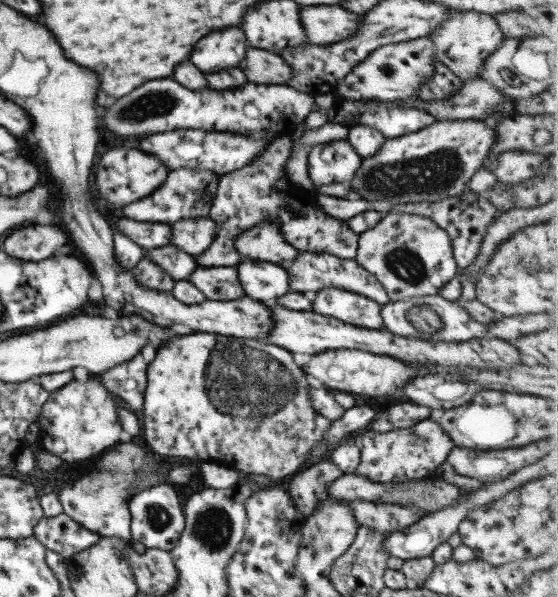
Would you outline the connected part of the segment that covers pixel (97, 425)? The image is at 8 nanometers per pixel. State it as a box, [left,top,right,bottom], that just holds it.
[38,375,125,462]

